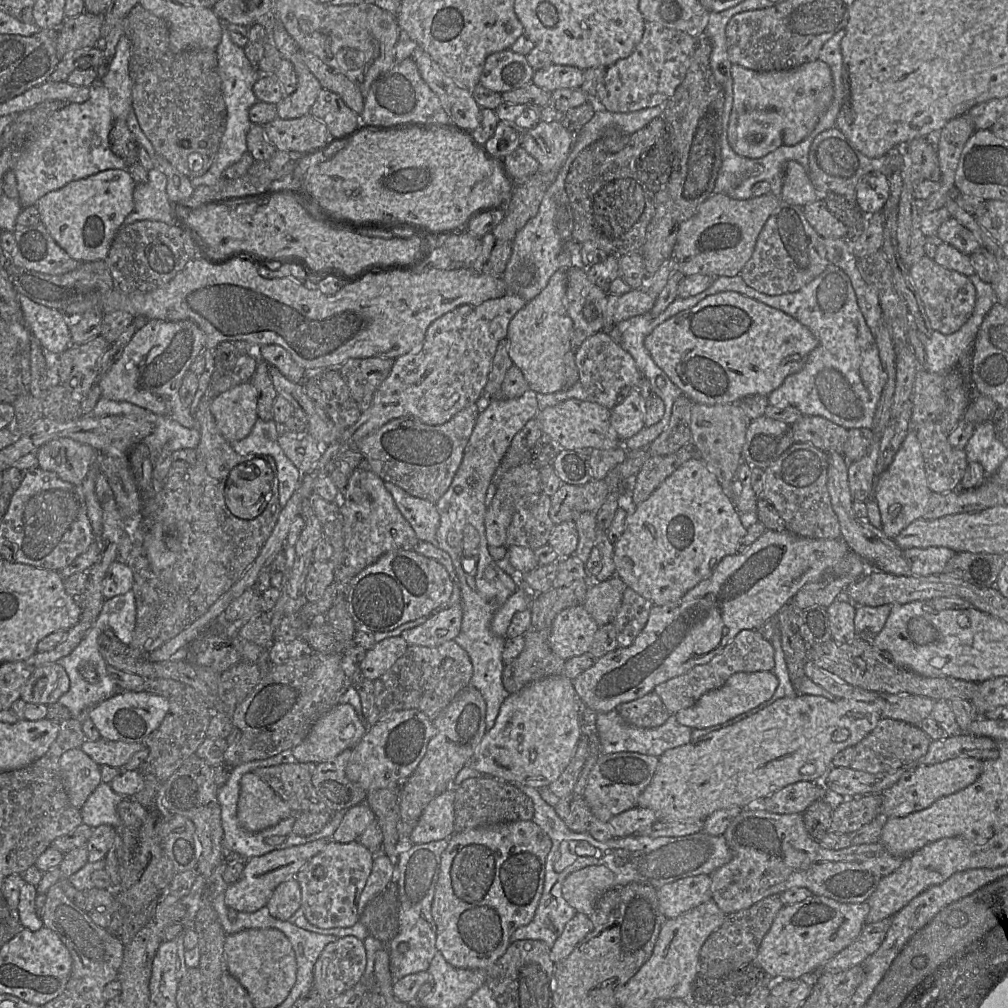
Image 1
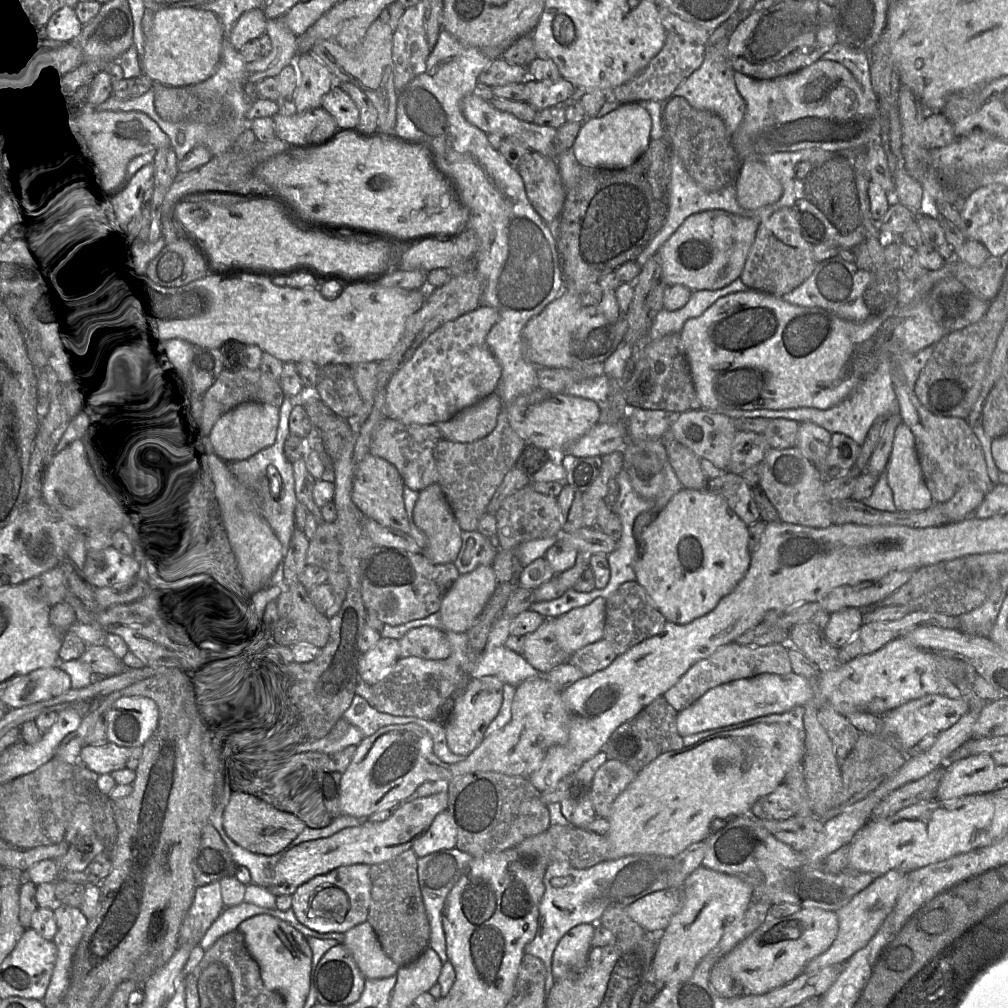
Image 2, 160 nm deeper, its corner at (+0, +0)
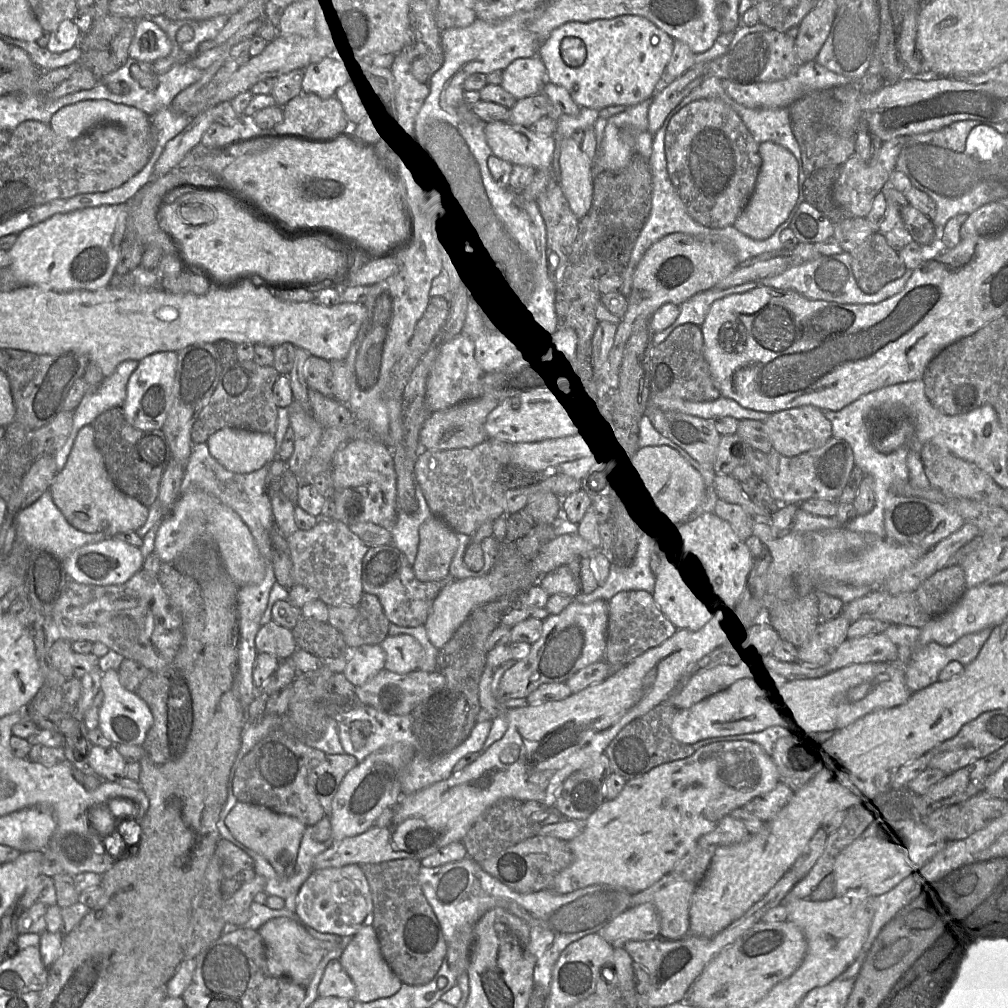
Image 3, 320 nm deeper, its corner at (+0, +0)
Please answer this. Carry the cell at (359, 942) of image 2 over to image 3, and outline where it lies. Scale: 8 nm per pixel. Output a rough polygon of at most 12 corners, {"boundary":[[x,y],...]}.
{"boundary":[[373,924],[352,936],[340,962],[355,1001],[391,997],[403,982],[384,959]]}

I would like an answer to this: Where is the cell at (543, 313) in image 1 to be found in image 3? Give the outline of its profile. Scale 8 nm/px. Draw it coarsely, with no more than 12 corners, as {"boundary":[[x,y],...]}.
{"boundary":[[509,121],[486,123],[493,155],[536,169],[551,165],[554,135]]}

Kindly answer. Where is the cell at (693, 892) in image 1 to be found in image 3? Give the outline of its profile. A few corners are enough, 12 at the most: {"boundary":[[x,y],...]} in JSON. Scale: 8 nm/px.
{"boundary":[[652,904],[618,915],[598,934],[614,948],[660,938]]}

